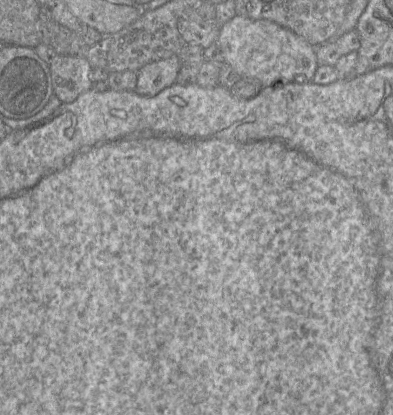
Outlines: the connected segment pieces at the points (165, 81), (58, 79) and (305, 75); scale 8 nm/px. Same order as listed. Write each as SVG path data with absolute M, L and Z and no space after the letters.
M177 54L145 65L138 71L135 91L146 97L157 95L176 83L180 67L181 61Z
M57 55L49 67L53 94L62 103L71 103L91 89L92 67L86 57Z
M235 15L220 27L217 41L224 61L241 78L253 78L263 87L289 82L311 82L318 67L316 47L290 29L268 20Z

